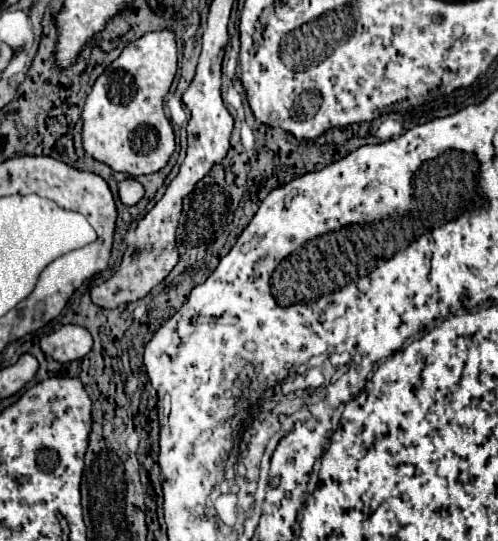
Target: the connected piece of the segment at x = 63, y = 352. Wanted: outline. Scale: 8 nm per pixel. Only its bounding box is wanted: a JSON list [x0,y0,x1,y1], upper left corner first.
[40,326,92,362]

